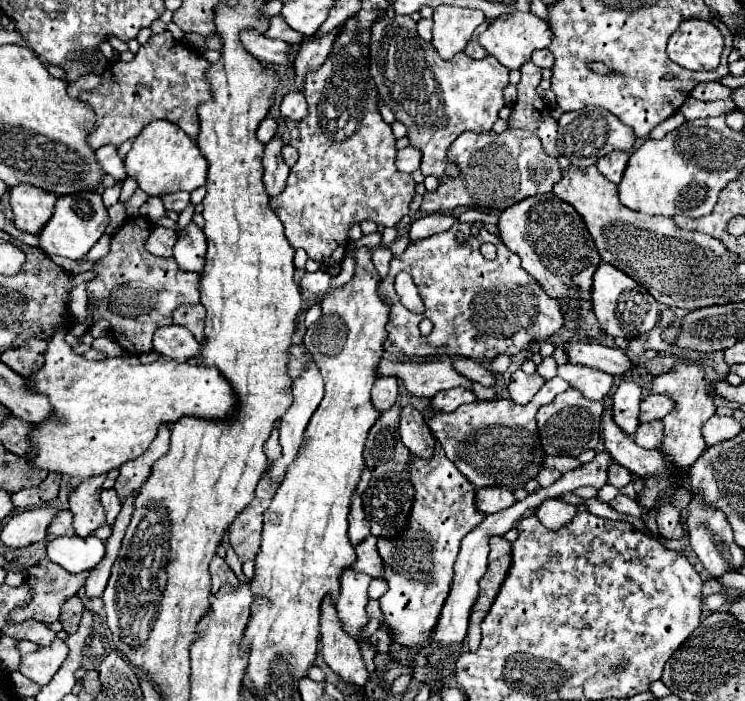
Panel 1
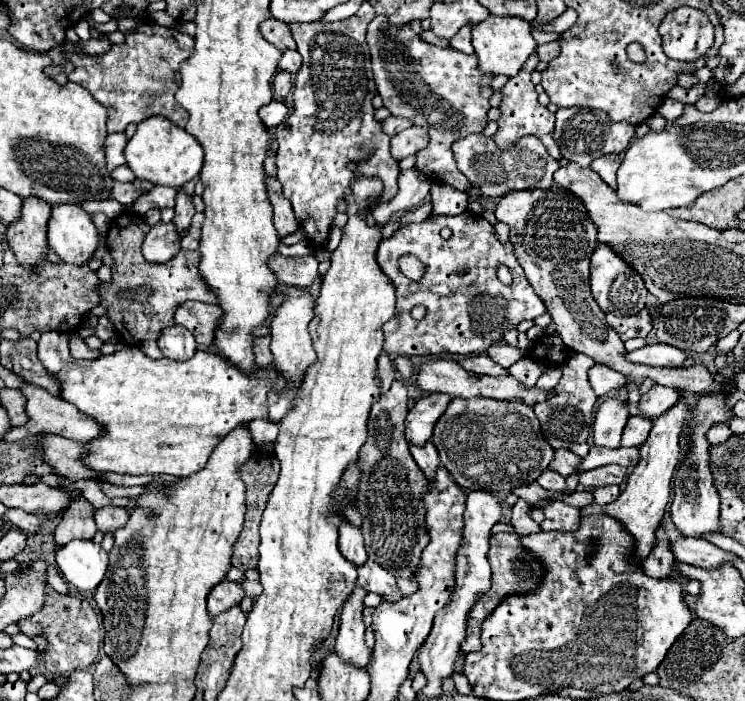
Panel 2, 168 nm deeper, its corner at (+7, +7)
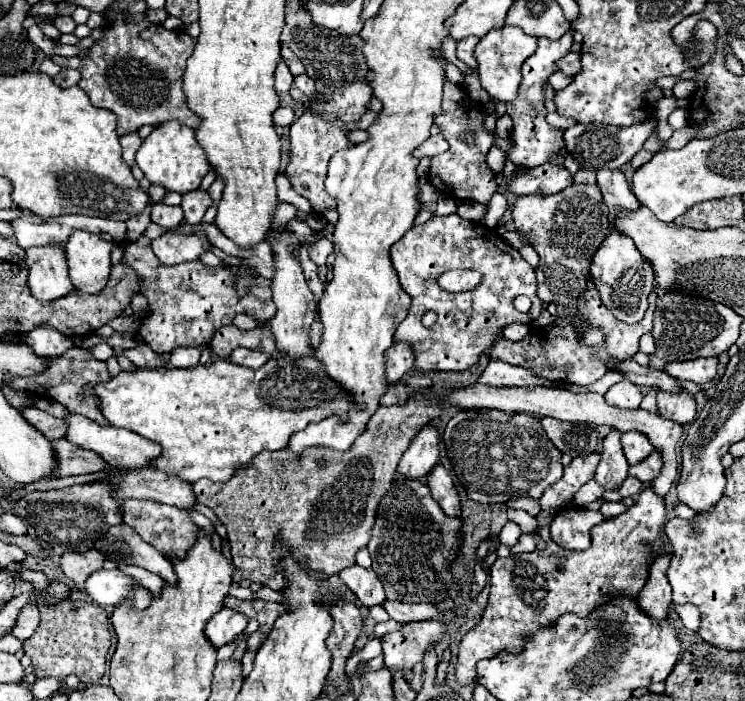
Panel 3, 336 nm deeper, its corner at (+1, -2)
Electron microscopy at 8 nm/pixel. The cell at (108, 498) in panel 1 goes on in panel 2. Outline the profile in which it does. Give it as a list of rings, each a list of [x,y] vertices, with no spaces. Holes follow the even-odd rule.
[[[103,506],[99,510],[95,510],[95,522],[97,528],[105,534],[105,532],[115,532],[117,528],[125,526],[125,522],[129,520],[129,514],[125,508],[115,508],[115,506]]]

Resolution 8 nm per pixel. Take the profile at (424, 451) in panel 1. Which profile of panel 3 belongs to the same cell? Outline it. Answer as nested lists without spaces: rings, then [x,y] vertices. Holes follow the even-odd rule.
[[[433,467],[433,471],[427,475],[425,483],[431,489],[433,499],[445,511],[445,515],[449,515],[449,517],[461,517],[459,495],[457,495],[457,489],[453,485],[453,479],[445,471],[445,467]]]

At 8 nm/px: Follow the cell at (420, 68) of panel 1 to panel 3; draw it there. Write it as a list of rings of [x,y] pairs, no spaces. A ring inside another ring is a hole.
[[[445,81],[443,113],[435,117],[435,123],[441,127],[441,135],[447,139],[449,151],[439,155],[439,161],[431,161],[429,179],[443,195],[451,195],[457,201],[489,203],[493,193],[499,189],[497,175],[485,163],[485,155],[493,145],[493,135],[483,129],[483,119],[483,107],[471,101],[459,85]]]

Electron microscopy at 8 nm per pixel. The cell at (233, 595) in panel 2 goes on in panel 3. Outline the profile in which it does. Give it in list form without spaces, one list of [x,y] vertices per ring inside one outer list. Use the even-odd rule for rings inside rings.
[[[221,609],[219,613],[213,615],[213,619],[205,625],[205,637],[209,643],[219,649],[223,645],[229,645],[237,641],[237,635],[241,635],[247,627],[247,617],[241,615],[239,611],[229,611]]]

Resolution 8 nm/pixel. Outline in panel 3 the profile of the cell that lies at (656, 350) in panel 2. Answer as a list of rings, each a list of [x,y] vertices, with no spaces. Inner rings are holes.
[[[717,357],[697,359],[697,361],[675,361],[667,363],[665,371],[679,381],[693,381],[697,385],[707,385],[717,377]]]

